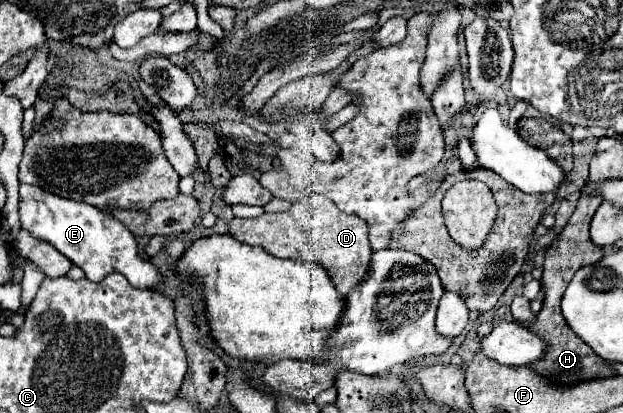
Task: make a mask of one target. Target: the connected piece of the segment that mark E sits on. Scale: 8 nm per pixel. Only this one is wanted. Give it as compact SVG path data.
M21 183L18 211L22 229L45 243L51 243L59 253L81 267L89 281L101 281L109 273L121 273L135 289L151 289L165 283L161 271L139 255L139 245L133 233L119 219L105 215L93 205L61 199L59 195Z

